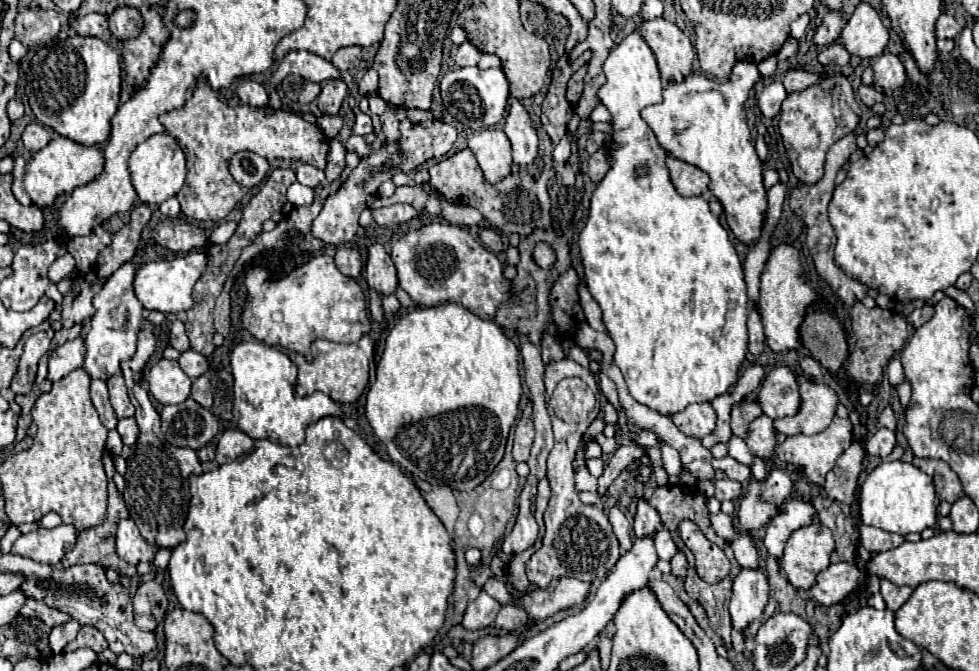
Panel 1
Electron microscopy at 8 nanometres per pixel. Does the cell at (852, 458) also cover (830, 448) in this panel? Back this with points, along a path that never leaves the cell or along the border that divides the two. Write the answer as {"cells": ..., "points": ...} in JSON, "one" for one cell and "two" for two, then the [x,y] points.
{"cells":"two","points":[[822,488],[824,487],[826,476],[830,473],[830,470],[834,469],[838,458],[850,448],[854,441]]}

